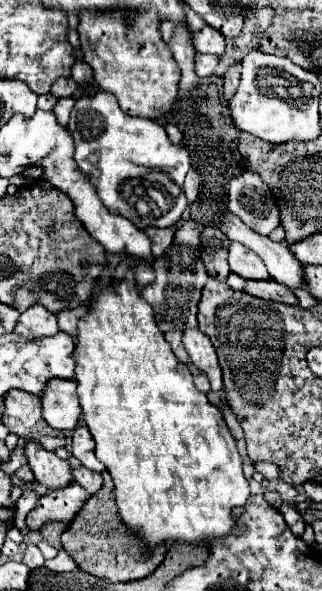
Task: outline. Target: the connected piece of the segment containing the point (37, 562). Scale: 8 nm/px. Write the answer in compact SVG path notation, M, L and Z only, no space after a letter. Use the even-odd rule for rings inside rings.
M28 544L28 548L26 548L26 552L24 552L24 560L22 560L24 564L28 564L28 568L40 568L42 564L44 564L44 556L42 556L42 552L38 550L38 546L36 544Z

